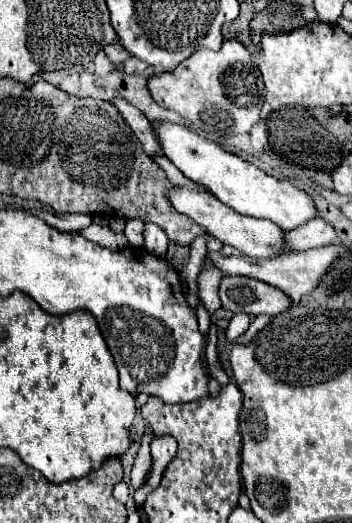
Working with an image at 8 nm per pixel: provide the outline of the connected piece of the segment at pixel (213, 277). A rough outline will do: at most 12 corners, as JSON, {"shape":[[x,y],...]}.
{"shape":[[206,267],[198,275],[200,299],[212,315],[220,309],[218,285],[222,273]]}

